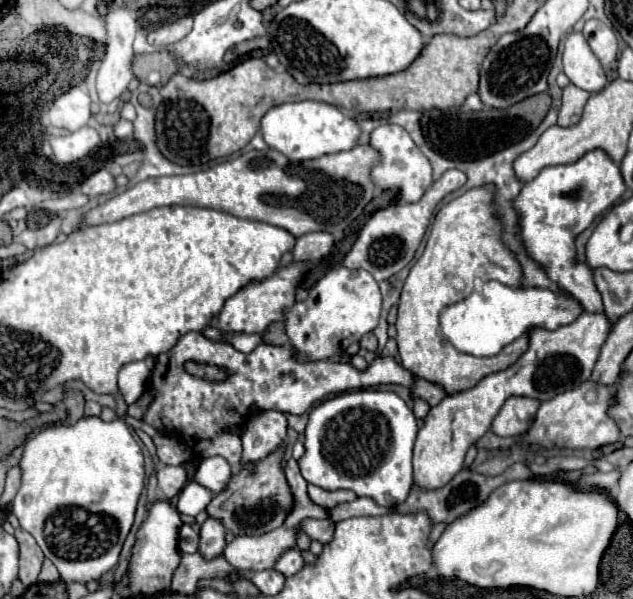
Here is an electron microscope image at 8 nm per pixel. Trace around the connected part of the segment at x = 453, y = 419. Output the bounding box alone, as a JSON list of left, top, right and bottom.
[414,310,614,490]

